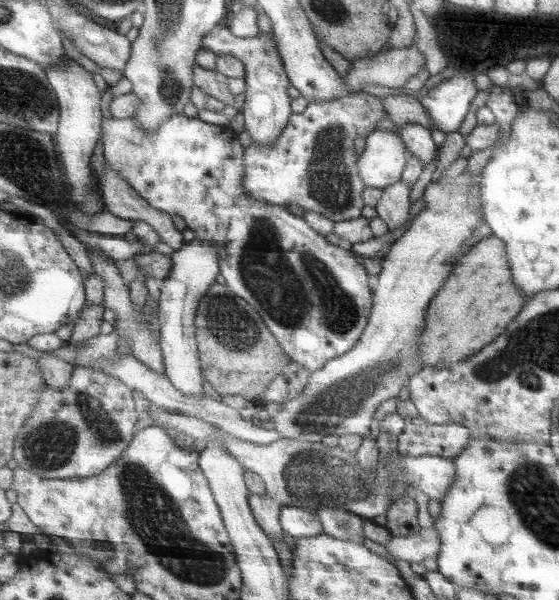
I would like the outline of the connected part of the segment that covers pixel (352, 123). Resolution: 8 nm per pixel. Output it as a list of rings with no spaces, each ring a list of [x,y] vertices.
[[[340,89],[334,93],[330,101],[308,101],[303,112],[292,113],[280,136],[272,142],[272,146],[264,146],[252,142],[245,148],[245,168],[242,175],[242,190],[248,198],[268,202],[268,204],[296,204],[304,210],[311,210],[324,215],[332,222],[350,220],[360,217],[364,200],[362,191],[365,187],[356,168],[357,154],[354,151],[354,138],[366,138],[374,130],[379,120],[386,116],[381,98],[363,91],[356,94]]]

